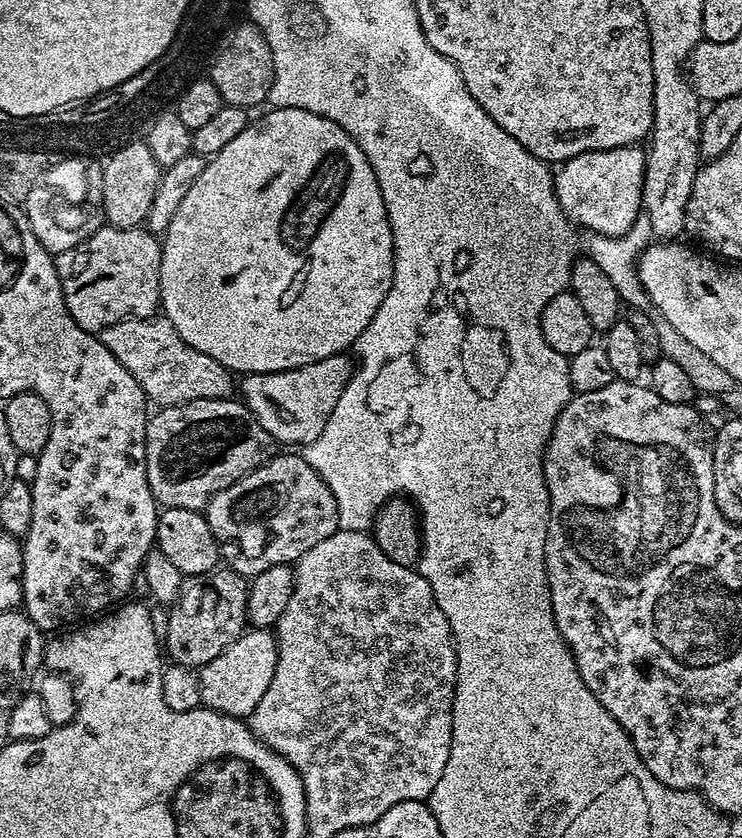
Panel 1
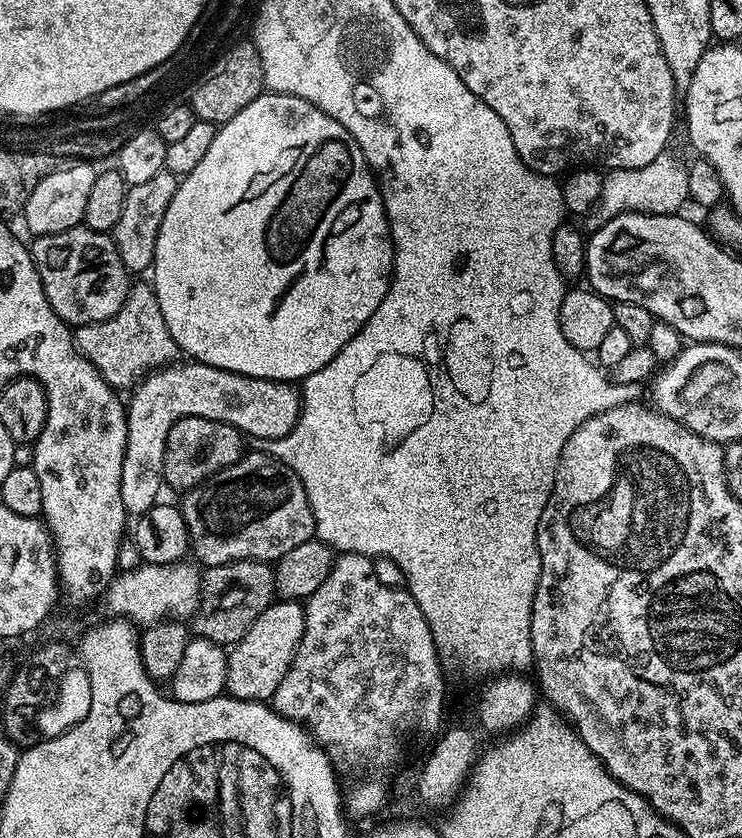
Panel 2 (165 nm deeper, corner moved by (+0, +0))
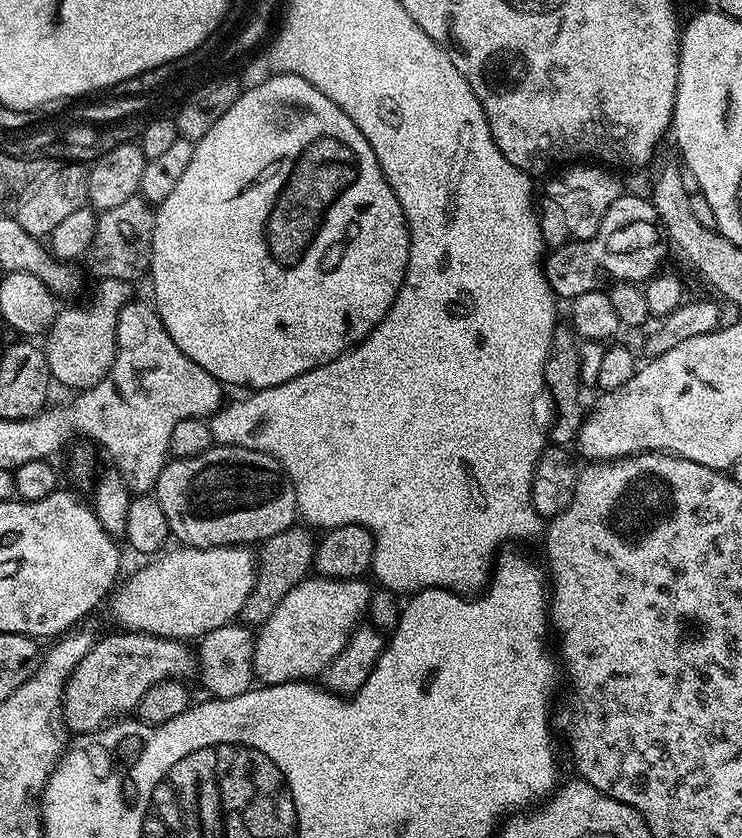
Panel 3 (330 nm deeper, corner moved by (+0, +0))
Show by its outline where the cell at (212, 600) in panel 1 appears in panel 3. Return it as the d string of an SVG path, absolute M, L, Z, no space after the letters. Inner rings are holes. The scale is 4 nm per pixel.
M293 526L282 530L282 534L274 534L266 538L258 548L258 563L256 566L256 585L244 603L242 620L245 625L259 626L266 622L266 618L313 571L312 559L316 553L317 537L312 537L313 529L308 526Z

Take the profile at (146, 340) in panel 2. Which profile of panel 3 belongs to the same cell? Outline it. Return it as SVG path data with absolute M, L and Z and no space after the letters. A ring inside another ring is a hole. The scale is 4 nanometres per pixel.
M106 278L105 280L100 280L97 285L97 288L92 292L92 297L88 300L88 304L72 304L69 308L61 307L57 311L52 327L46 332L48 341L43 341L42 344L44 357L52 371L53 381L57 385L65 384L68 388L76 388L72 390L93 388L95 384L102 382L102 378L106 378L106 374L116 357L118 347L116 343L118 314L122 314L125 303L133 299L133 285L127 280Z

